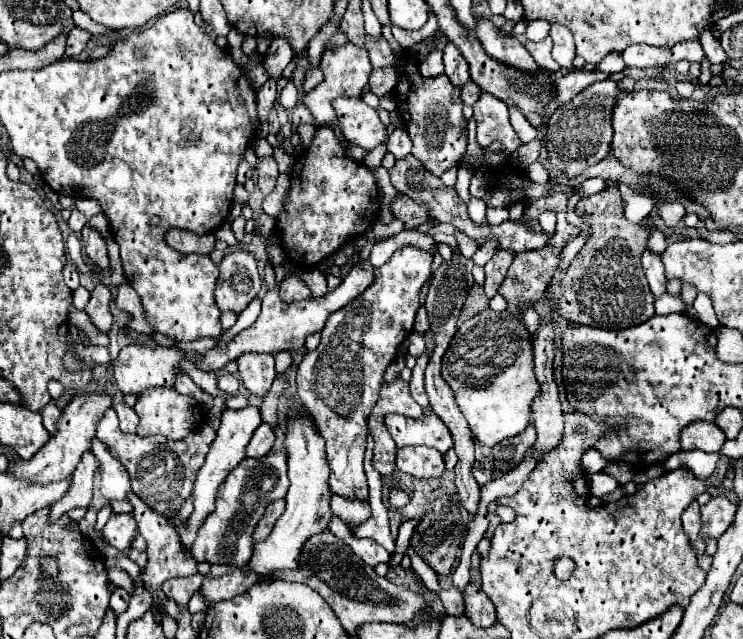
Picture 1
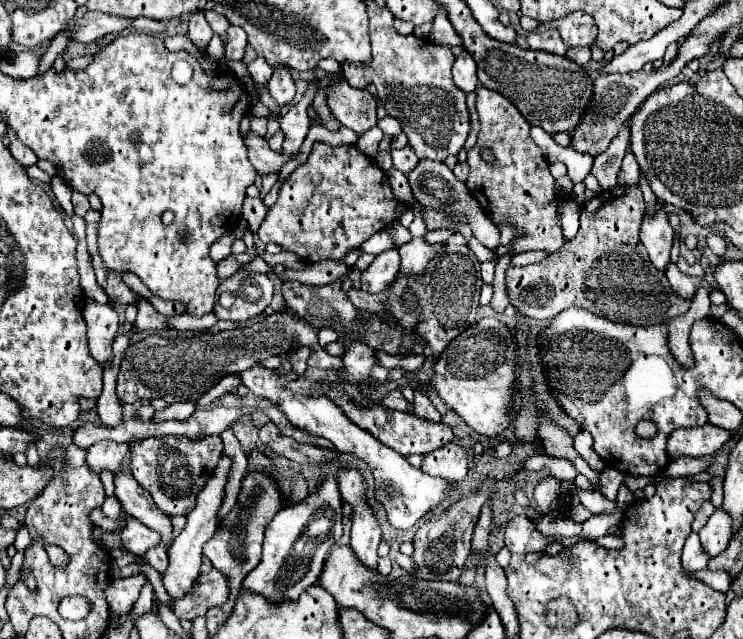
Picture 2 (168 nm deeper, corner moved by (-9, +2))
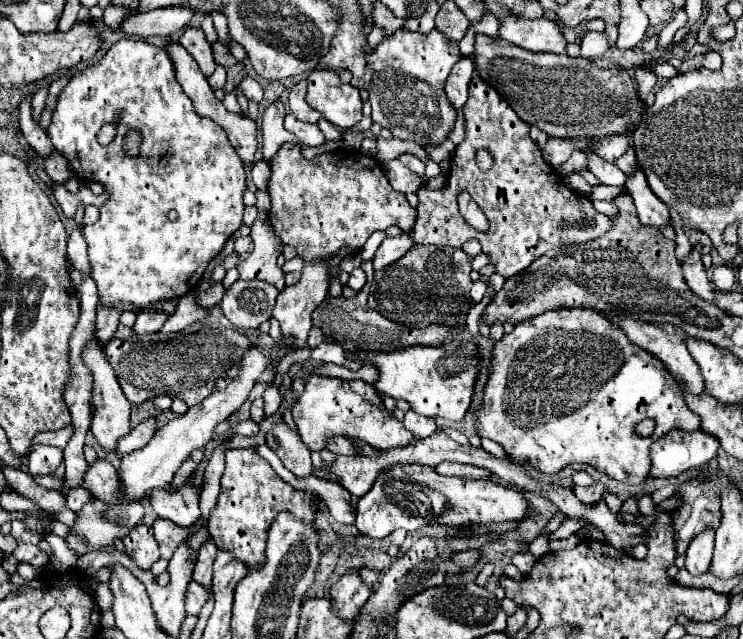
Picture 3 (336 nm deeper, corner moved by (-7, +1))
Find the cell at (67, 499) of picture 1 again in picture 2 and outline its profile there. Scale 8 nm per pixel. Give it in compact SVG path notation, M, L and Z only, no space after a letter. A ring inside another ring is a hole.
M103 440L87 450L87 464L97 474L101 470L119 470L127 452L129 452L129 444L117 444L117 442Z

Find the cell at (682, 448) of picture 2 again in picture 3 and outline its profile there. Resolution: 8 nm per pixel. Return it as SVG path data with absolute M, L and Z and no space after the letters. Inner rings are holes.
M681 429L669 431L651 445L651 473L653 477L677 477L687 469L709 463L719 449L719 439L703 429L685 433Z

